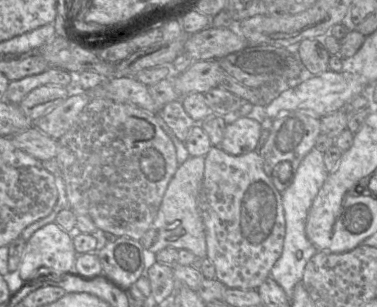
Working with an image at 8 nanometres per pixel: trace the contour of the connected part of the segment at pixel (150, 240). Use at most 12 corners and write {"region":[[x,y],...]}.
{"region":[[205,156],[181,163],[139,240],[207,257]]}

